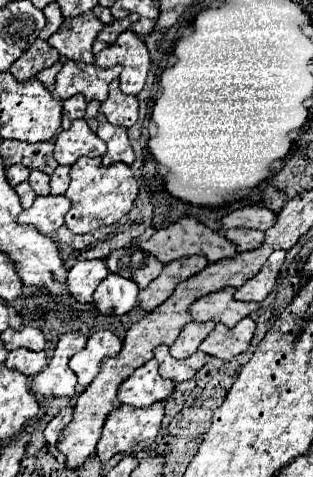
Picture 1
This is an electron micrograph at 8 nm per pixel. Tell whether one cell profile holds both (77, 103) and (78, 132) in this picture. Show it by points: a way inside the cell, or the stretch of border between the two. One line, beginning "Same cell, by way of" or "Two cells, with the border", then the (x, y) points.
Two cells, with the border (60, 130), (67, 130), (73, 124), (73, 121), (85, 118)

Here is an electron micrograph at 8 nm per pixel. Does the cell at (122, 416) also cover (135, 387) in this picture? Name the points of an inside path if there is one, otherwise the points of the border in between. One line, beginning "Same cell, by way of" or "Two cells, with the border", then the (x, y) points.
Two cells, with the border (119, 404), (127, 404), (131, 405), (131, 407), (145, 408), (149, 407), (149, 405), (152, 405), (153, 403), (163, 402)

